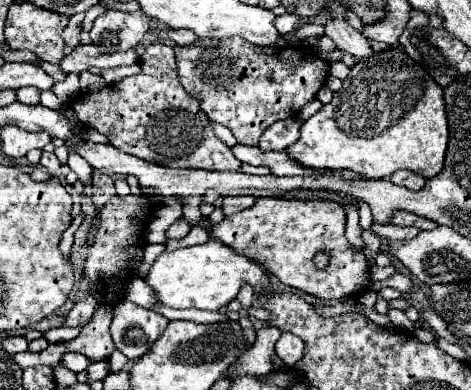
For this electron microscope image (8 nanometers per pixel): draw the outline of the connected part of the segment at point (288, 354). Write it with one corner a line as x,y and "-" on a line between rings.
281,334
281,338
277,340
277,356
287,364
287,366
295,366
301,358
303,358
303,340
293,336
293,334

